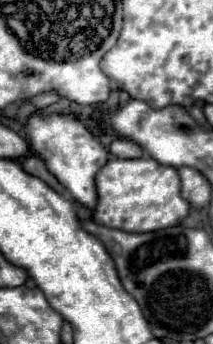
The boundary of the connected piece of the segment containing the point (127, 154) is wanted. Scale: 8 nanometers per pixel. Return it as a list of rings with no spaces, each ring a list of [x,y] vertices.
[[[116,139],[116,141],[112,141],[110,153],[114,157],[120,157],[120,159],[136,159],[136,157],[144,155],[142,147],[138,147],[134,141],[128,141],[128,139]]]

